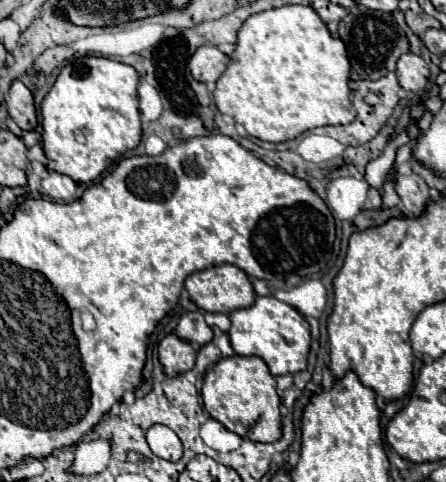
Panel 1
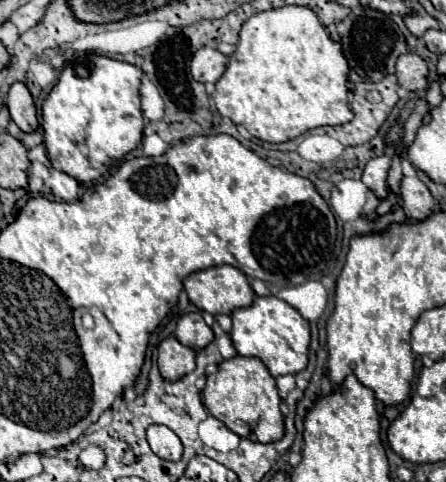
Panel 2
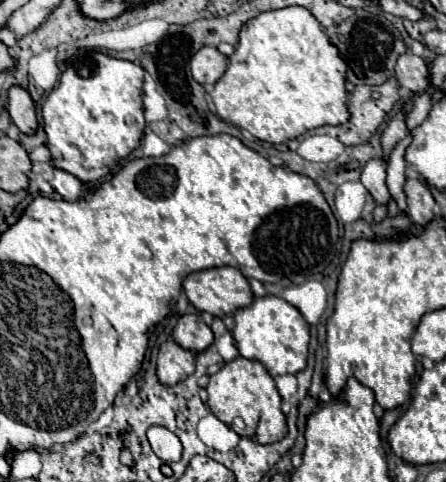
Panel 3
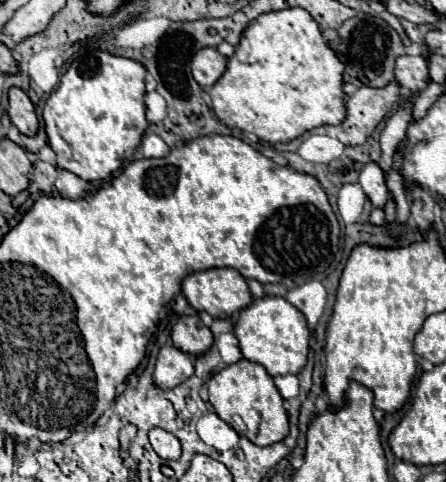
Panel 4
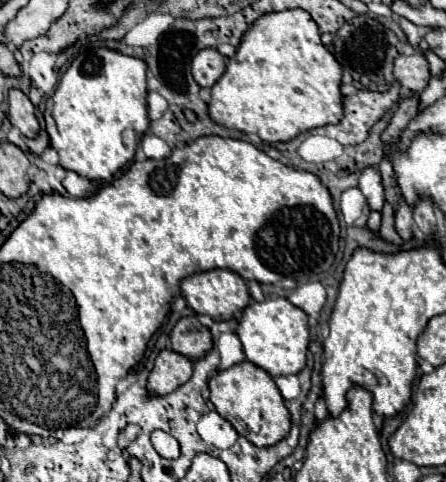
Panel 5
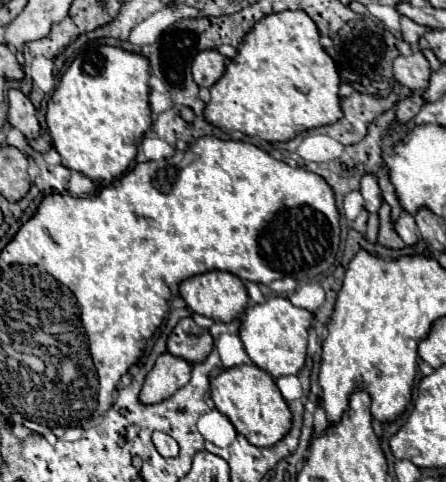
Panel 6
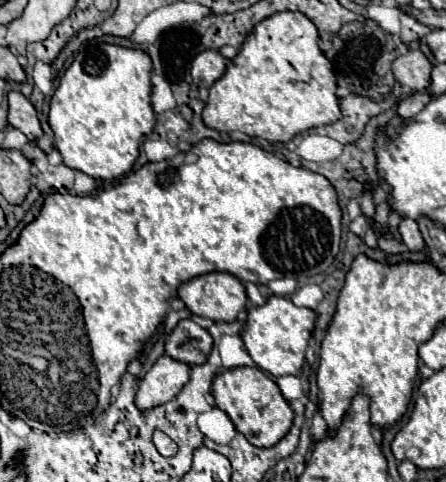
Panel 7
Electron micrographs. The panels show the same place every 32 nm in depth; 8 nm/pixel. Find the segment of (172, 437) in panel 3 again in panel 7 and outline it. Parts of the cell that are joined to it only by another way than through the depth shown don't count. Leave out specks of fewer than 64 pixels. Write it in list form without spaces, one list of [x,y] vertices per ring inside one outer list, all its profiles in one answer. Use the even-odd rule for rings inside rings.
[[[154,430],[153,443],[156,446],[156,450],[162,454],[162,456],[174,456],[176,454],[176,444],[172,438],[168,438],[166,434],[160,430]]]

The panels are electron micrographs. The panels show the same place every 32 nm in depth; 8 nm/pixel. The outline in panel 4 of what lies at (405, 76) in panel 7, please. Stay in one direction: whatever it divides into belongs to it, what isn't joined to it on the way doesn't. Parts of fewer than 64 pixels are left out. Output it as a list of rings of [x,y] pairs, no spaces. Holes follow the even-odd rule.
[[[398,56],[396,58],[396,68],[394,68],[394,76],[398,80],[400,86],[412,90],[414,94],[422,92],[428,82],[430,82],[430,74],[428,74],[428,62],[424,56]]]

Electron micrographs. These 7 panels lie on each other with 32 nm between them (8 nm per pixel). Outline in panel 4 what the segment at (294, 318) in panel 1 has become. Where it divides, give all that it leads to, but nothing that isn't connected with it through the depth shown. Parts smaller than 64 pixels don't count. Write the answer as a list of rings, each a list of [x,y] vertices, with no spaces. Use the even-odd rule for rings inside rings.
[[[264,296],[264,300],[254,300],[250,306],[246,306],[236,320],[234,334],[240,340],[244,358],[264,366],[270,376],[298,374],[306,366],[310,340],[306,318],[280,296]]]

